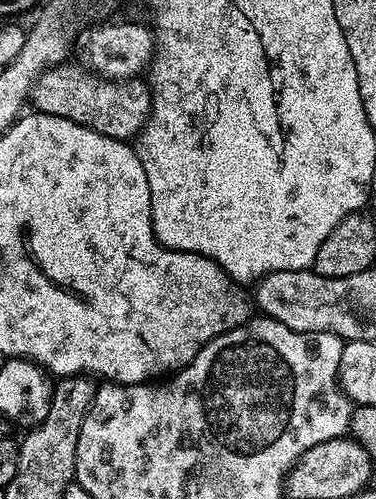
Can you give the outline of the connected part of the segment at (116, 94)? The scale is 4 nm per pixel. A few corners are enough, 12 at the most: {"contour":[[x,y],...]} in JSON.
{"contour":[[47,67],[37,111],[130,142],[152,113],[141,79]]}

